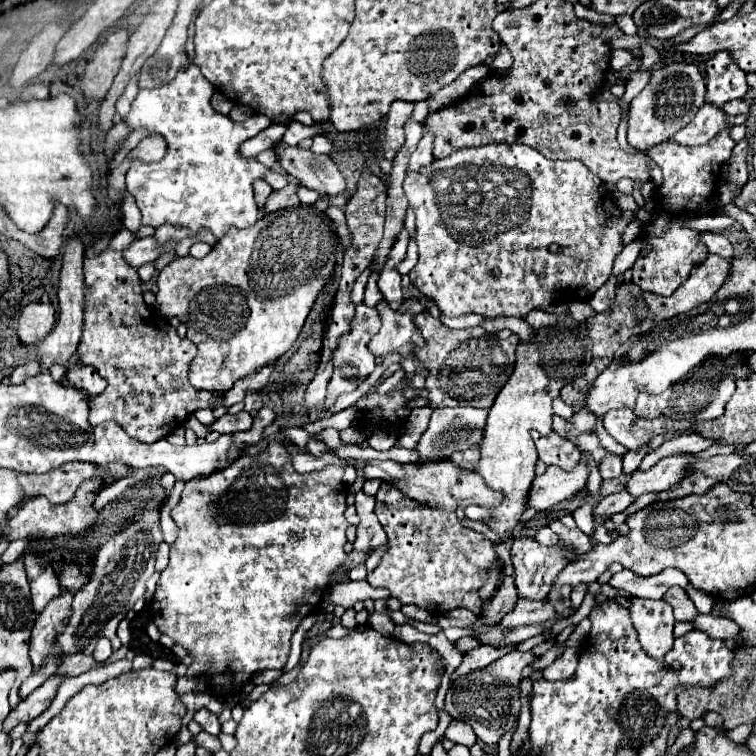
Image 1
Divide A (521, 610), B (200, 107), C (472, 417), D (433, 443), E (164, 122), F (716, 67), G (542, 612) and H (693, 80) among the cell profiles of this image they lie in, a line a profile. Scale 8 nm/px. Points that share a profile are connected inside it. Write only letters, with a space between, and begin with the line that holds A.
A G
B E
C D
F
H

